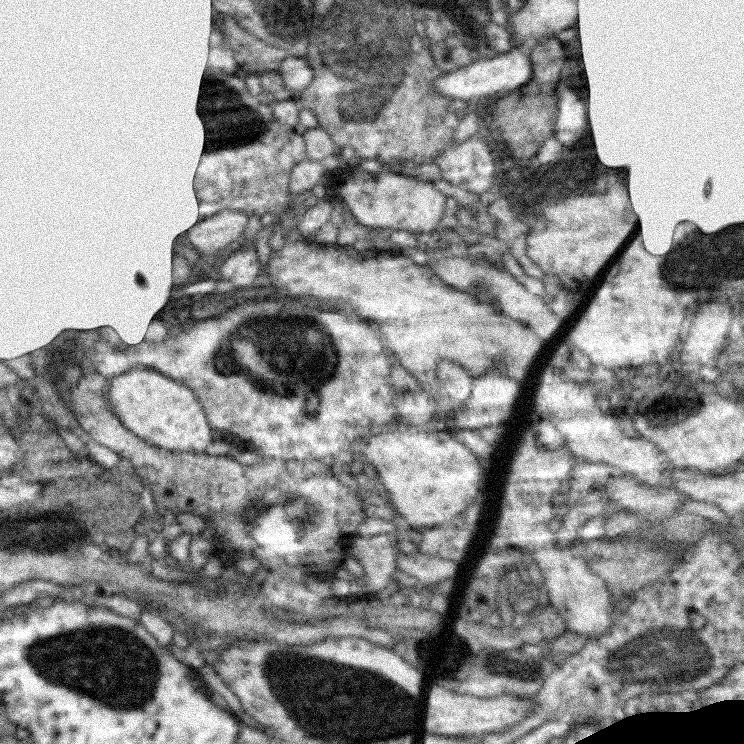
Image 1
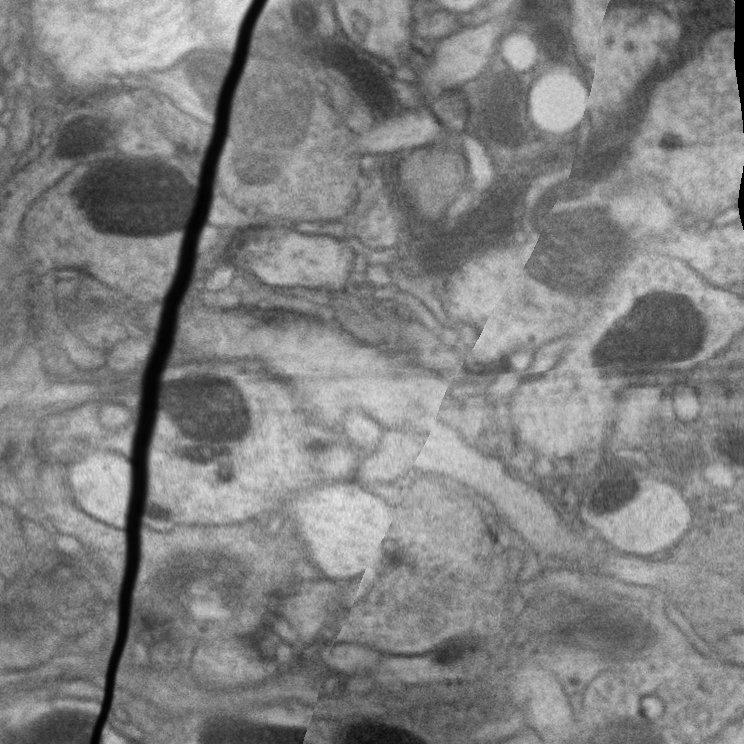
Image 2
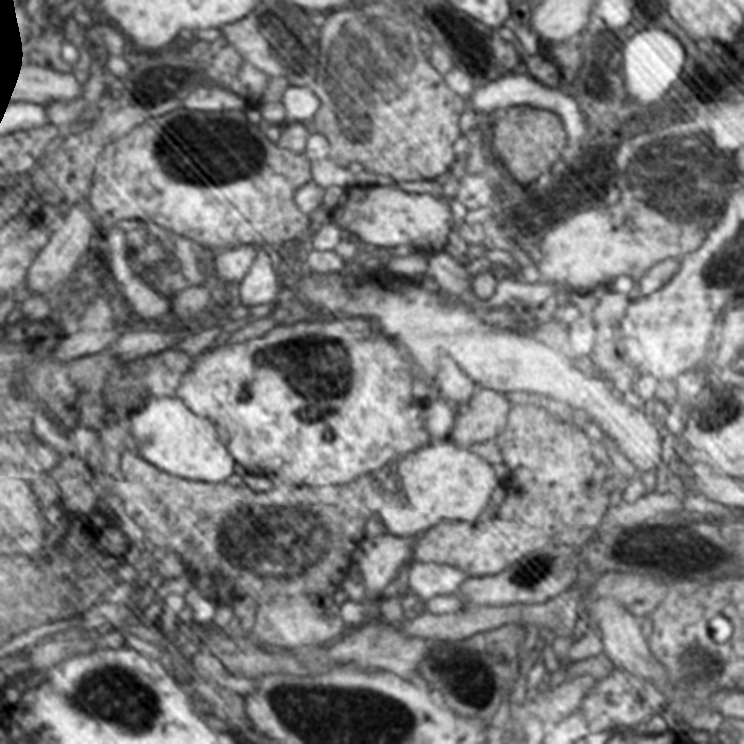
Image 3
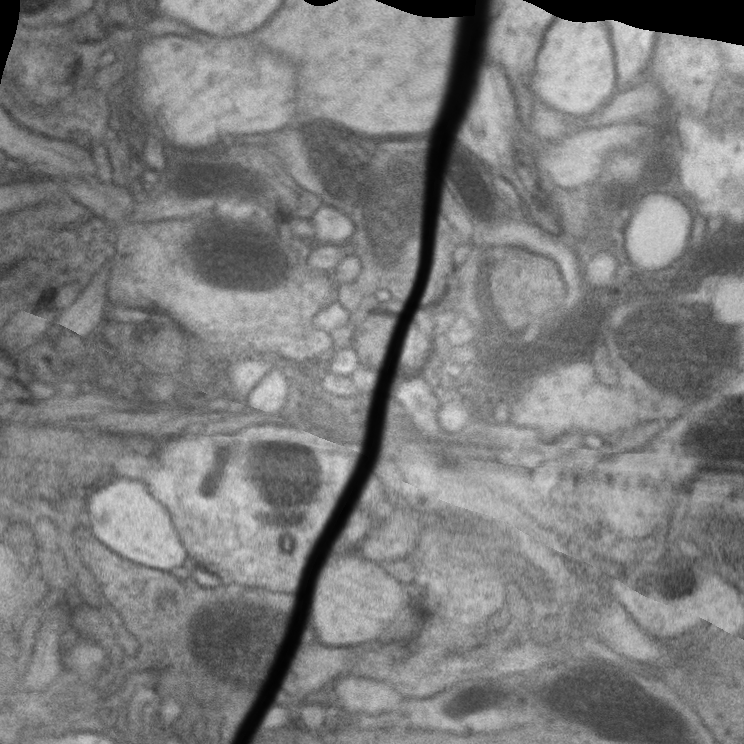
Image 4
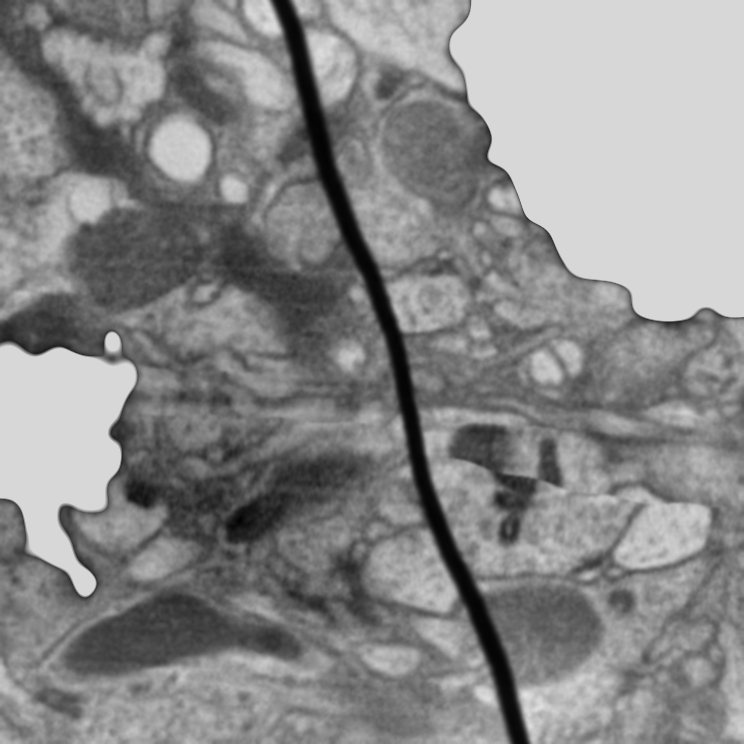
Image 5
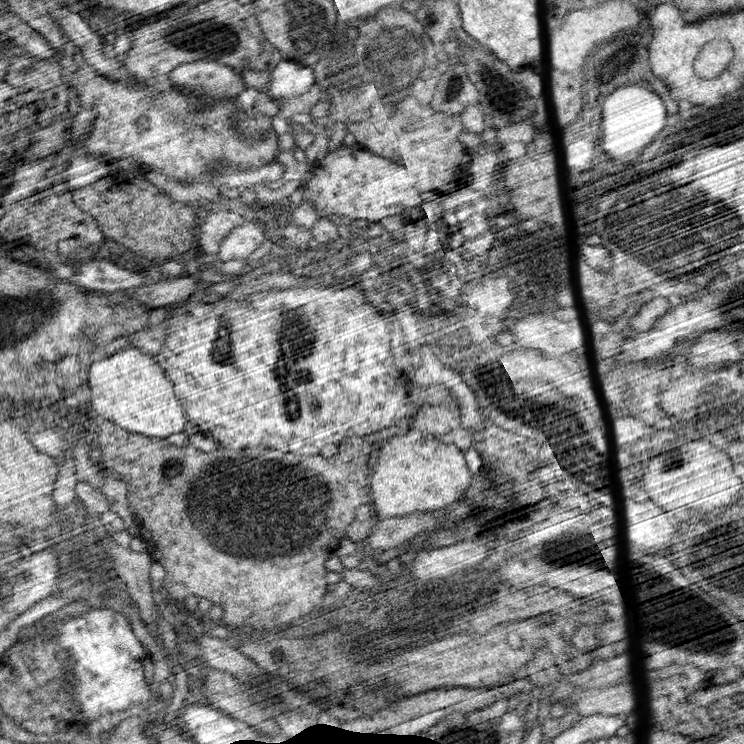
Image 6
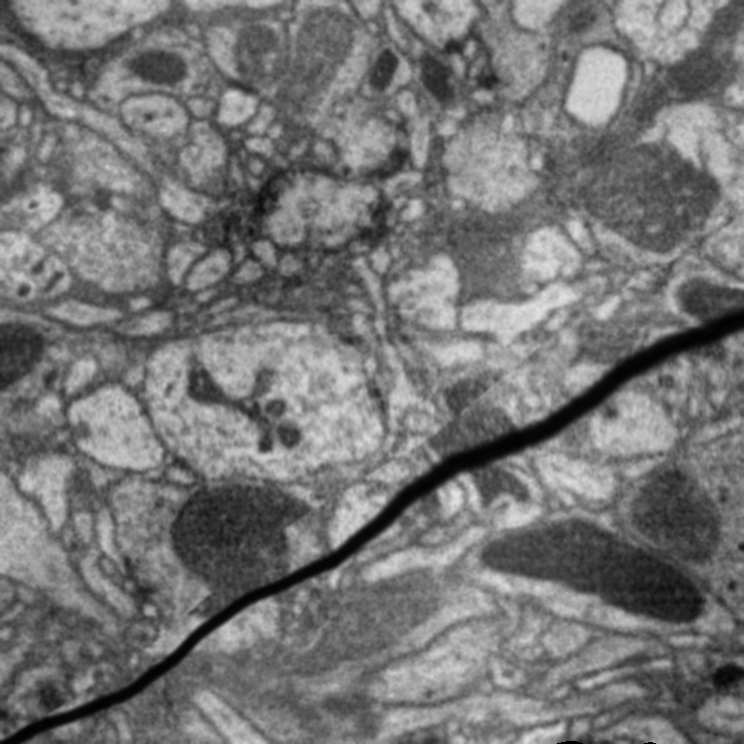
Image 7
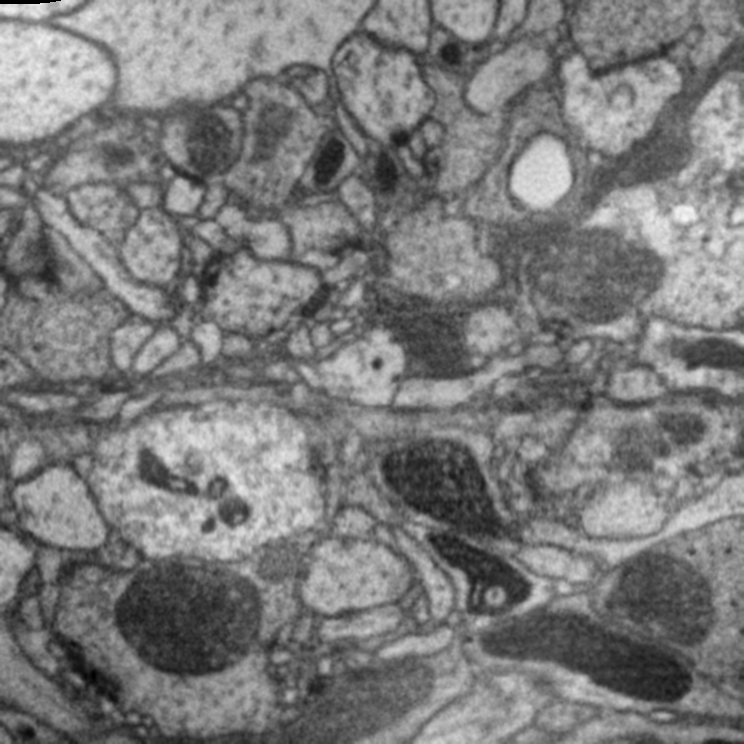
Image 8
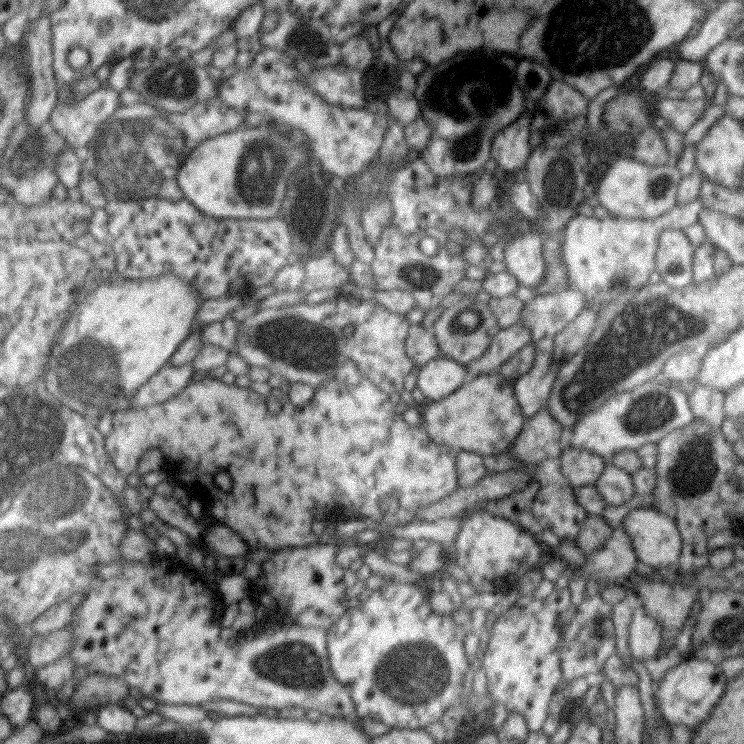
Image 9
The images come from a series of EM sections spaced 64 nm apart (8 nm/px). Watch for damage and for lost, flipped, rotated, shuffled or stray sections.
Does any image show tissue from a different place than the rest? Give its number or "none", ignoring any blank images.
9

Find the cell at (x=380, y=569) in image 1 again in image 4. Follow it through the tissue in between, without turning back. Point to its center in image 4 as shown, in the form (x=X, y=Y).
(x=315, y=665)

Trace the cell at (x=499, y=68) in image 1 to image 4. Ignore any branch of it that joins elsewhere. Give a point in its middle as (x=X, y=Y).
(x=524, y=235)

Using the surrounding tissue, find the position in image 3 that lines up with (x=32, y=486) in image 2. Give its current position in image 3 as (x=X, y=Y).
(x=100, y=436)

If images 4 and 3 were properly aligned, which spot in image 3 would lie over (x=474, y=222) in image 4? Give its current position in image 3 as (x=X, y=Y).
(x=477, y=87)

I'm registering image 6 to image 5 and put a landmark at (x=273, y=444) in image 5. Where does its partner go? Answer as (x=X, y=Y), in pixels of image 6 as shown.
(x=587, y=396)

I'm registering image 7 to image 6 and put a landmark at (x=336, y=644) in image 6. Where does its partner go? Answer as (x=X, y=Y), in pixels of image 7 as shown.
(x=290, y=666)

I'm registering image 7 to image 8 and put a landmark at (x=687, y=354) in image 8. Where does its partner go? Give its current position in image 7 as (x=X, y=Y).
(x=722, y=309)

